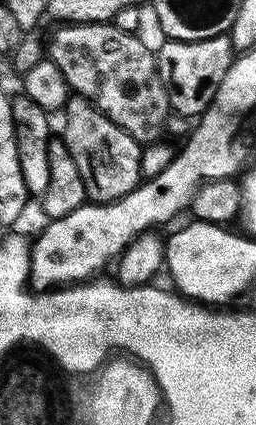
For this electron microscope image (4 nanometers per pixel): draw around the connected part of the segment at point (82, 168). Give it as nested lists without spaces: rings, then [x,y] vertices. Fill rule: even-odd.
[[[80,93],[70,94],[63,108],[64,115],[65,128],[59,131],[59,135],[65,140],[71,161],[75,161],[80,186],[85,186],[101,205],[109,205],[136,189],[143,179],[142,144],[117,125],[92,99],[86,99]]]

